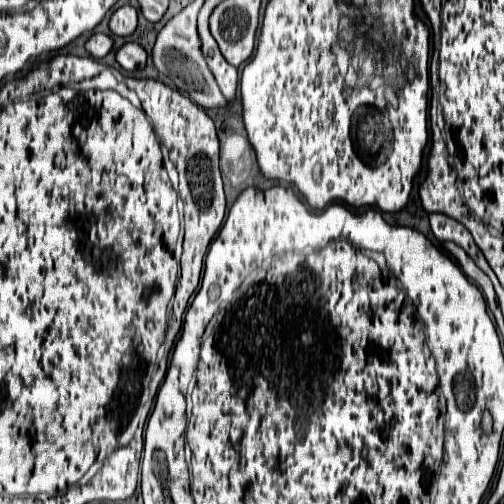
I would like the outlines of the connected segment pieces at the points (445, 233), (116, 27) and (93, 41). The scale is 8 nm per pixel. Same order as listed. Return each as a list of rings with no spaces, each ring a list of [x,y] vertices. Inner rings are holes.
[[[431,214],[429,220],[431,220],[431,230],[437,240],[451,240],[451,242],[463,246],[463,250],[475,262],[485,262],[483,258],[479,258],[479,248],[475,246],[469,230],[461,222],[455,222],[453,218],[447,218],[445,214]]]
[[[123,6],[123,8],[119,8],[119,10],[111,16],[111,22],[109,22],[111,32],[117,34],[117,36],[129,36],[129,34],[133,34],[135,28],[137,28],[137,16],[139,16],[139,12],[137,12],[137,8],[133,8],[133,6]]]
[[[93,34],[93,36],[87,40],[85,48],[91,52],[91,56],[103,58],[103,56],[107,56],[107,54],[113,50],[113,38],[107,36],[107,34]]]

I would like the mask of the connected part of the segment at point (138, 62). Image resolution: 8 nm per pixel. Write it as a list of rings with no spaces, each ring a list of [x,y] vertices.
[[[129,42],[129,44],[125,44],[125,46],[117,52],[117,62],[121,64],[121,68],[133,72],[133,70],[143,68],[143,66],[147,64],[147,56],[149,56],[149,54],[145,52],[143,46]]]

